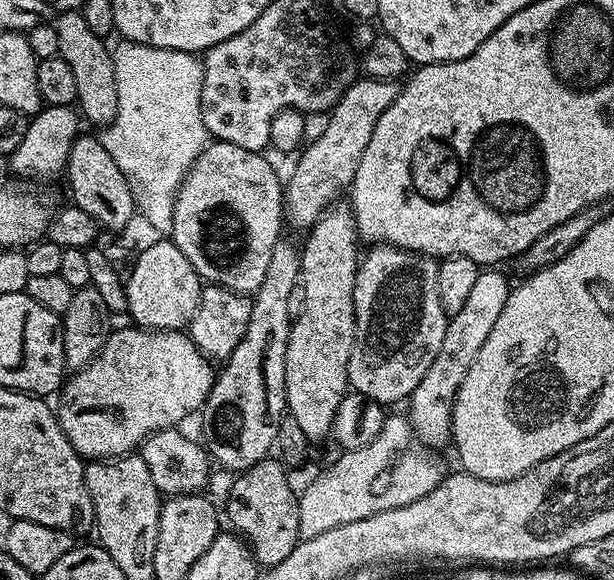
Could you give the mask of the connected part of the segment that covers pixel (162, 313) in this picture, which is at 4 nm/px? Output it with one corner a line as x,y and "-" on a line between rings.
156,240
144,251
136,254
134,273
126,283
128,300
127,317
145,330
178,330
191,327
194,312
200,307
202,279
200,274
182,256
182,252
170,240

